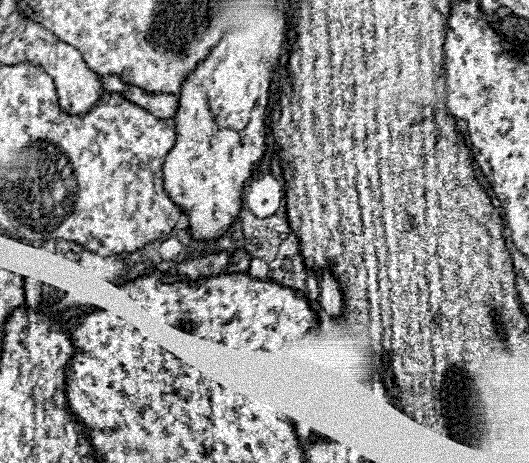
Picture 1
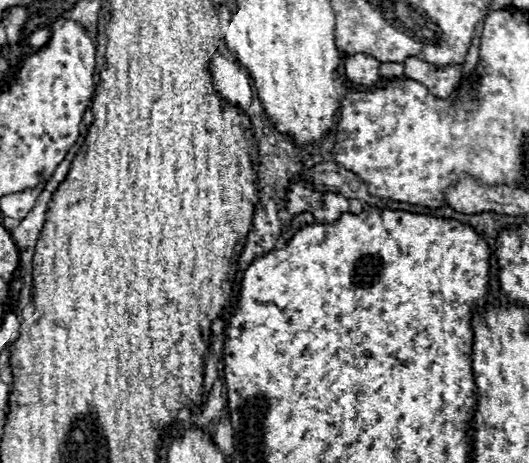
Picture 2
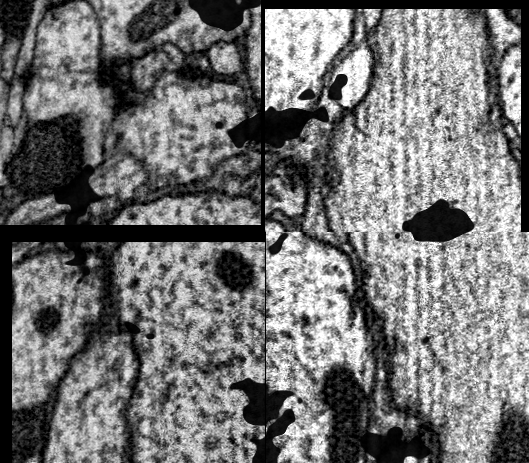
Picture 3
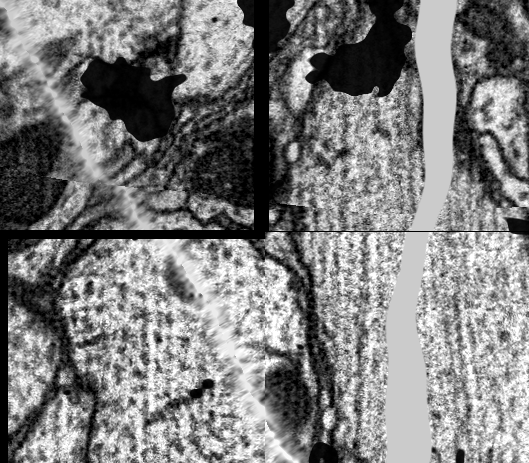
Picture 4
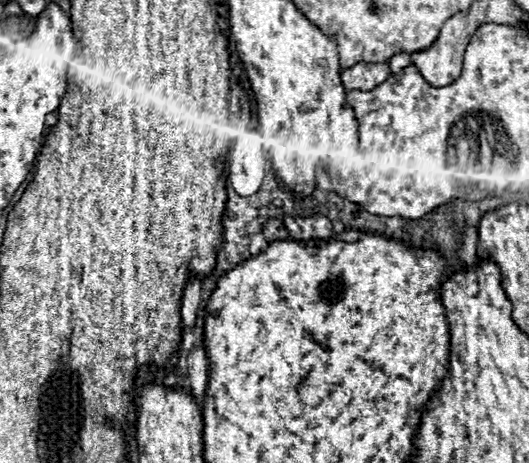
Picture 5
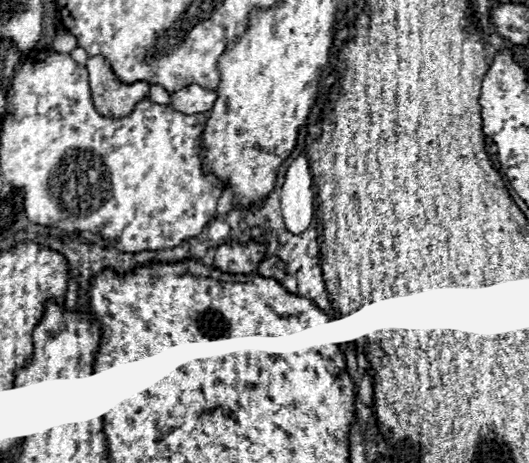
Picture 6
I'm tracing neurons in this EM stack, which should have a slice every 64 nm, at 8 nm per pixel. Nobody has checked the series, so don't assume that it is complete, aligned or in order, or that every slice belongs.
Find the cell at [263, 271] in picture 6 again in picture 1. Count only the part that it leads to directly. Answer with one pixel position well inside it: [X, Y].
[240, 263]

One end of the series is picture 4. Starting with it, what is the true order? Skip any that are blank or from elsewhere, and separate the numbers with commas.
4, 3, 2, 6, 5, 1

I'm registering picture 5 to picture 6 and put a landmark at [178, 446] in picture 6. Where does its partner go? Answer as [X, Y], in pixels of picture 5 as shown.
[375, 387]

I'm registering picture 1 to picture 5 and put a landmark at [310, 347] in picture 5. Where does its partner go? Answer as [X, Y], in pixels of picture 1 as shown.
[197, 402]

